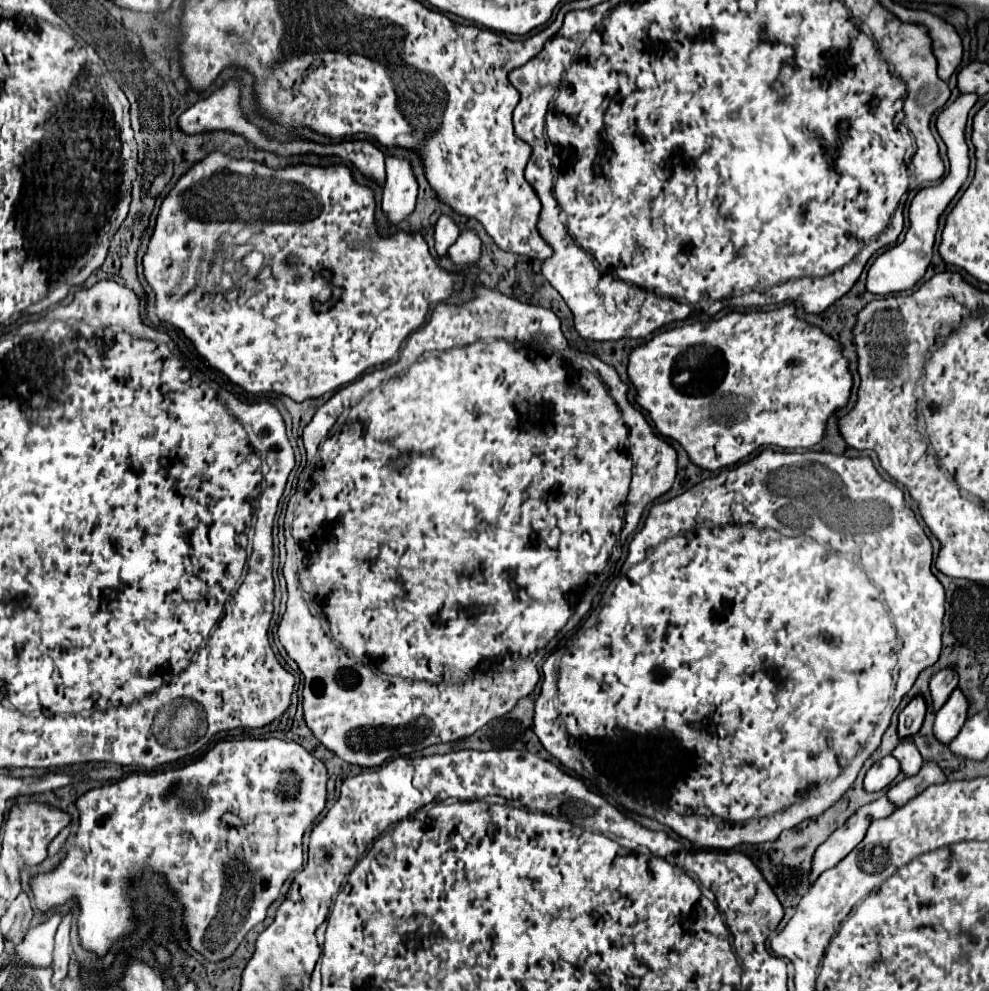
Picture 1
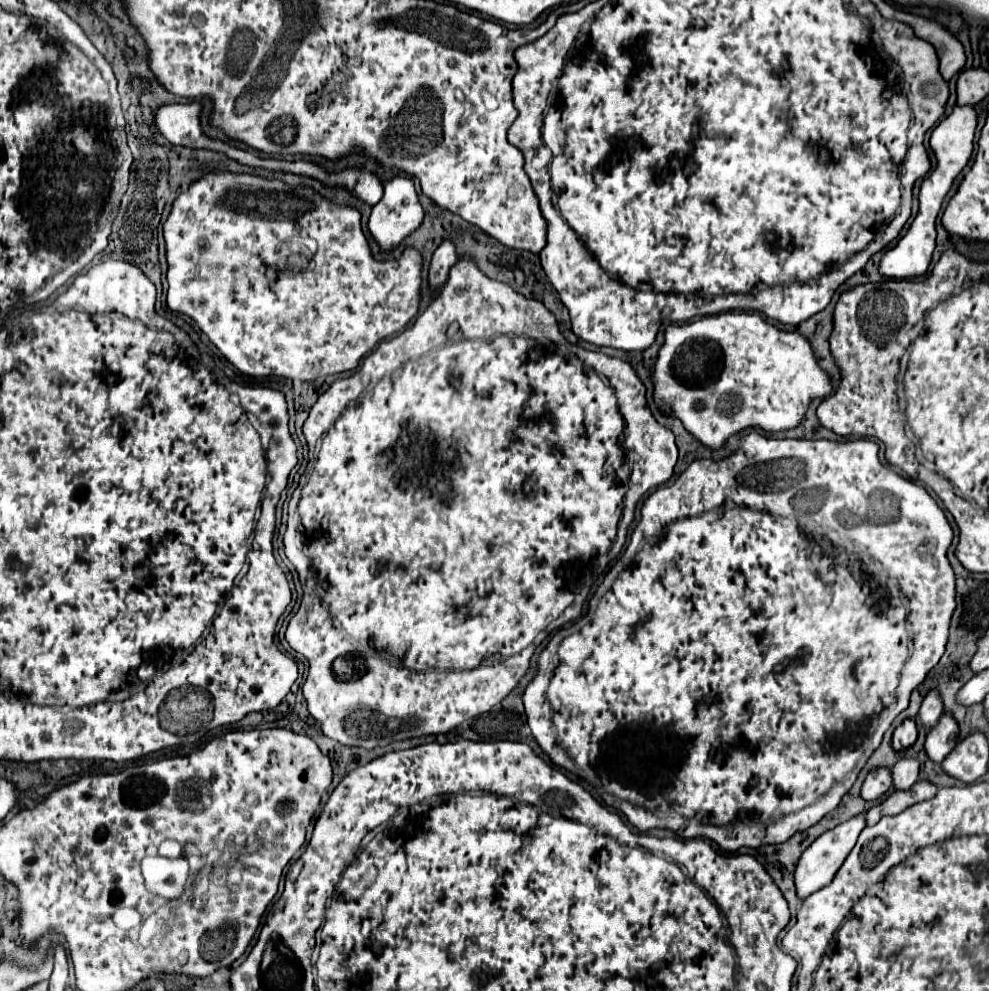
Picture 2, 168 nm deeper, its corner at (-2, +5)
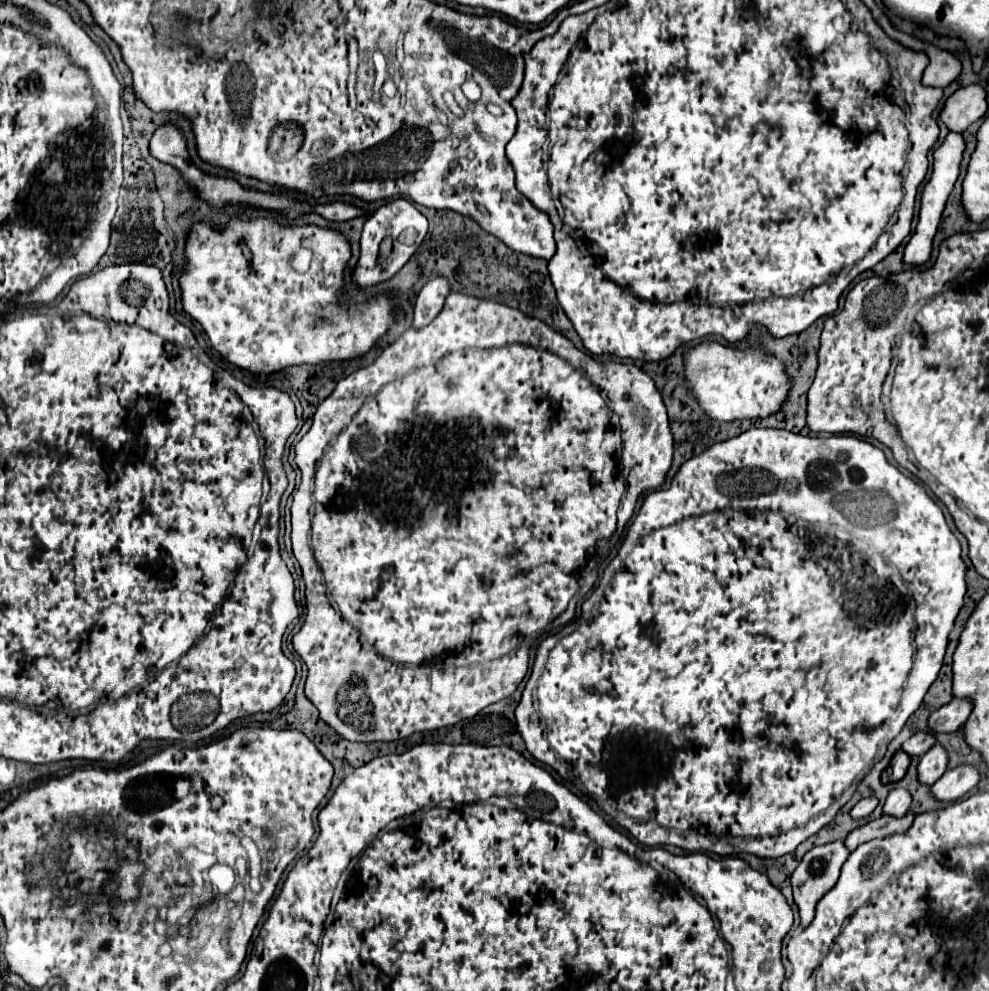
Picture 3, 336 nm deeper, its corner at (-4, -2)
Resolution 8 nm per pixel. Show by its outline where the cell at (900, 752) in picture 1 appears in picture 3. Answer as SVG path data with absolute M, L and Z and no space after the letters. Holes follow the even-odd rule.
M894 788L894 790L888 794L886 802L884 802L882 814L884 814L884 816L902 818L902 816L908 812L910 802L912 802L912 796L910 796L908 790L904 790L904 788Z

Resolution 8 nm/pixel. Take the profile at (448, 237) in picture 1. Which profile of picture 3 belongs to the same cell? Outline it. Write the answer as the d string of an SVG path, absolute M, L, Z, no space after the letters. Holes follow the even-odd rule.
M434 278L430 280L418 294L416 304L414 304L414 322L412 328L420 330L424 326L428 326L434 316L440 314L446 296L450 294L450 286L446 278Z

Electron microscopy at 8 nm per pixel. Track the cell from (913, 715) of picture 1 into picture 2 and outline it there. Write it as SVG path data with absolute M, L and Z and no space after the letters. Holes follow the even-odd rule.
M904 719L902 725L898 725L894 731L892 747L896 751L904 751L906 747L910 747L916 741L916 735L918 735L918 729L914 725L914 719Z

